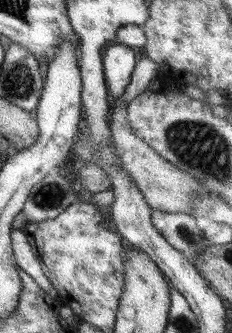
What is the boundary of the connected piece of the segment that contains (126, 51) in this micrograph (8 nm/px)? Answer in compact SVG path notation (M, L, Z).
M108 44L102 54L103 76L111 101L120 98L131 82L136 67L136 52L129 46Z

